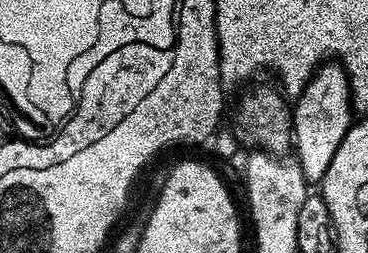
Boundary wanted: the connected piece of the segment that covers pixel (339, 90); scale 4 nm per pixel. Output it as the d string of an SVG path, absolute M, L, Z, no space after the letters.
M324 61L305 84L301 96L293 102L293 158L298 162L308 184L322 183L325 172L329 172L333 152L337 152L337 144L345 140L345 132L349 132L352 121L351 85L347 73L338 61Z

